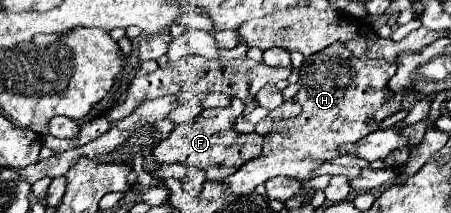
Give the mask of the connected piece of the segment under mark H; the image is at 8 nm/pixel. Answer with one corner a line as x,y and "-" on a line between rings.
340,42
320,50
320,54
304,58
304,64
298,68
300,90
292,98
292,102
302,106
302,114
278,124
274,132
264,136
262,154
248,160
236,174
226,178
228,192
254,192
258,184
264,184
274,176
306,180
318,166
346,154
340,150
340,144
358,142
372,130
378,130
384,118
400,110
402,96
388,88
394,74
396,64
388,60
360,60

